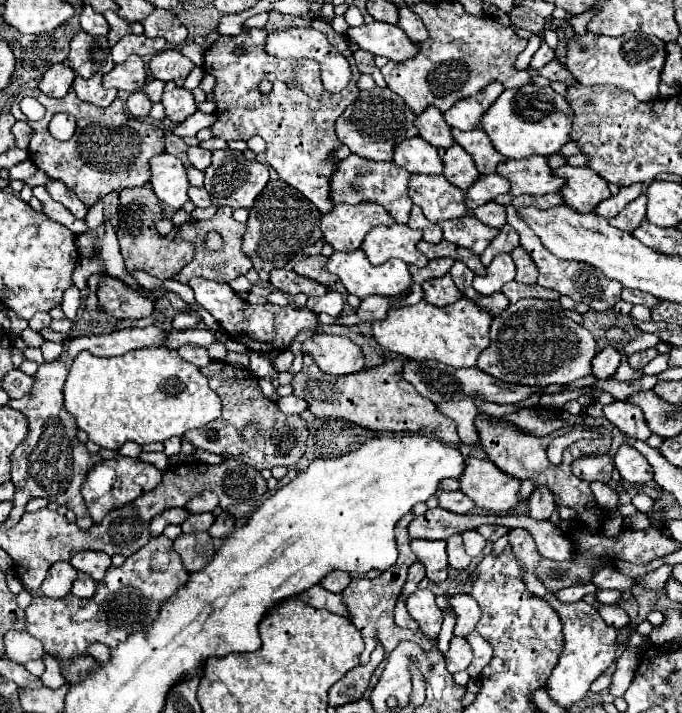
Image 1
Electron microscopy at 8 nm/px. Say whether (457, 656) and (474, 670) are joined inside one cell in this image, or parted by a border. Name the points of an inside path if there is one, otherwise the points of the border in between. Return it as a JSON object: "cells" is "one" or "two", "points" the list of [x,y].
{"cells":"two","points":[[466,640],[471,645],[474,654],[473,661],[471,662],[471,664],[469,664],[467,671]]}

